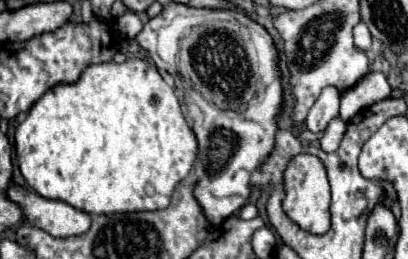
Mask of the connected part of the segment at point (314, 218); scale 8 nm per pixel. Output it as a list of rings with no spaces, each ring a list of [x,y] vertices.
[[[297,155],[291,159],[285,171],[285,199],[283,209],[291,221],[295,221],[301,229],[309,233],[325,233],[331,225],[330,202],[331,190],[325,167],[319,157],[315,155]]]

